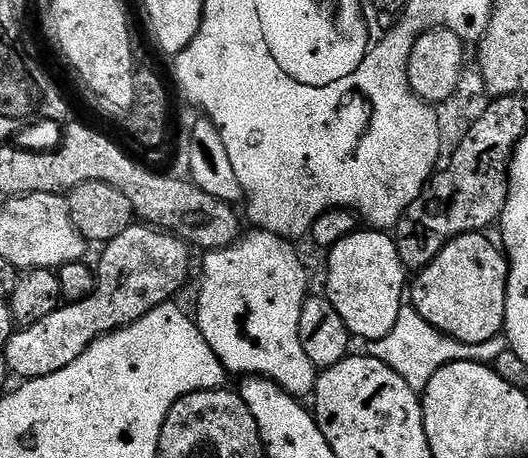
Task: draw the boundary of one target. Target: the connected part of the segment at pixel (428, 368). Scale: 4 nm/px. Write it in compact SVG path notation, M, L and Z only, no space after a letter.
M405 307L398 311L398 323L394 323L394 331L382 339L371 342L370 353L386 363L395 373L402 375L406 379L406 387L410 387L416 394L423 394L424 388L434 379L434 375L442 367L446 367L455 361L478 361L481 363L491 363L502 355L502 351L509 348L507 336L501 335L494 339L486 339L486 343L462 343L453 337L447 337L445 333L440 333L418 311L411 307Z

